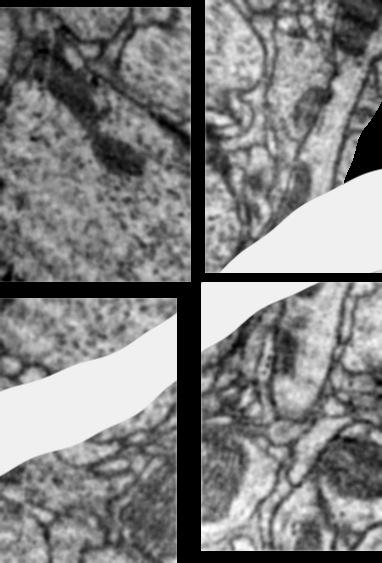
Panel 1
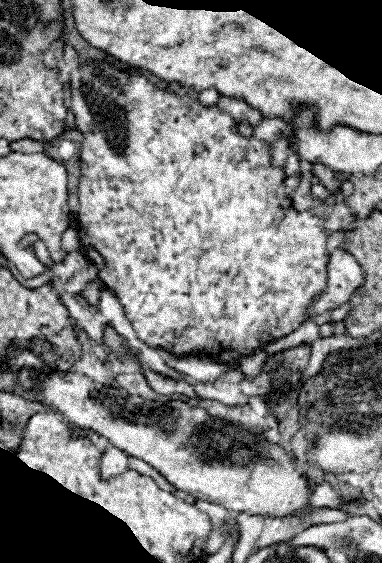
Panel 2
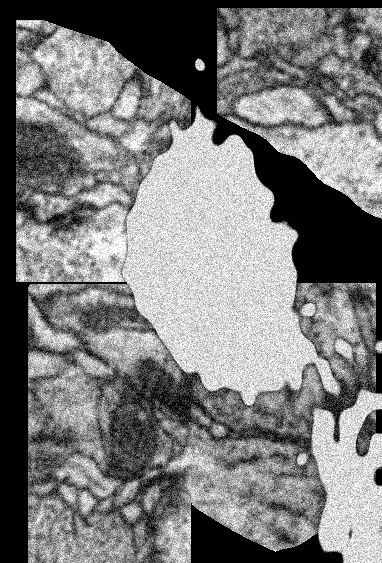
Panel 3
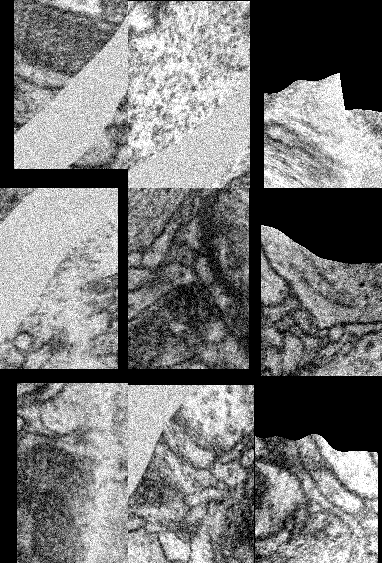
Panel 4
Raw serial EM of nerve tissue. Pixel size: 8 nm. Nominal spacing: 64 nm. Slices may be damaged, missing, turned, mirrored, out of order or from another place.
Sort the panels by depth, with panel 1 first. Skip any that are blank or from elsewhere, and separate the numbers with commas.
1, 2, 3, 4

